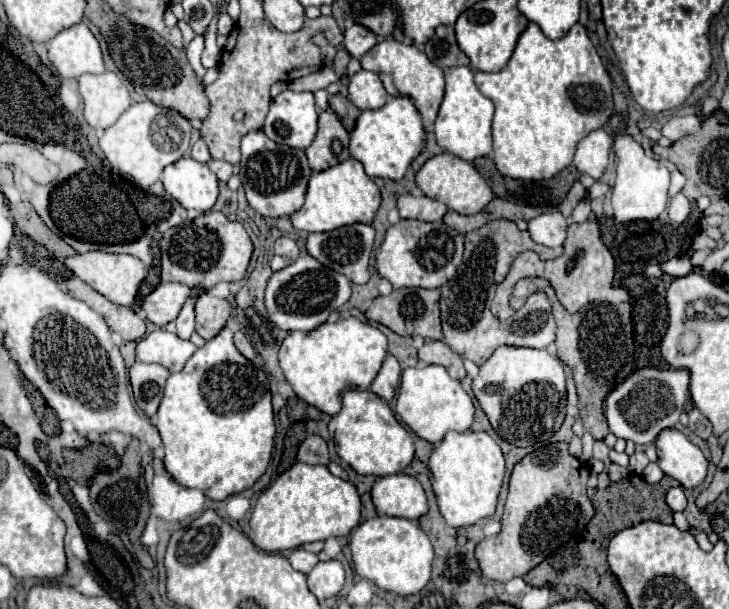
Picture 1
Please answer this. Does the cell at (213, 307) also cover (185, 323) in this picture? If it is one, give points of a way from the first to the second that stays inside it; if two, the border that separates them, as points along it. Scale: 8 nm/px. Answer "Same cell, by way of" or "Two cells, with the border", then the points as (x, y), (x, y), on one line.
Two cells, with the border (195, 295), (195, 331)

